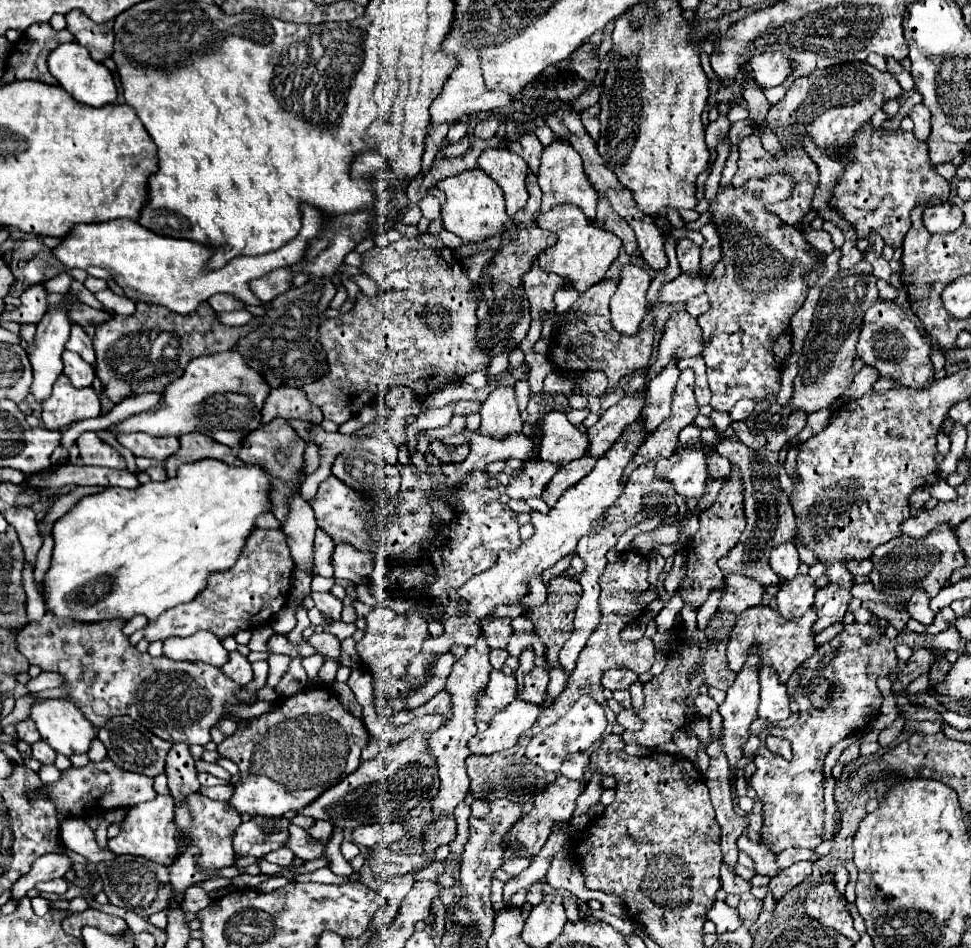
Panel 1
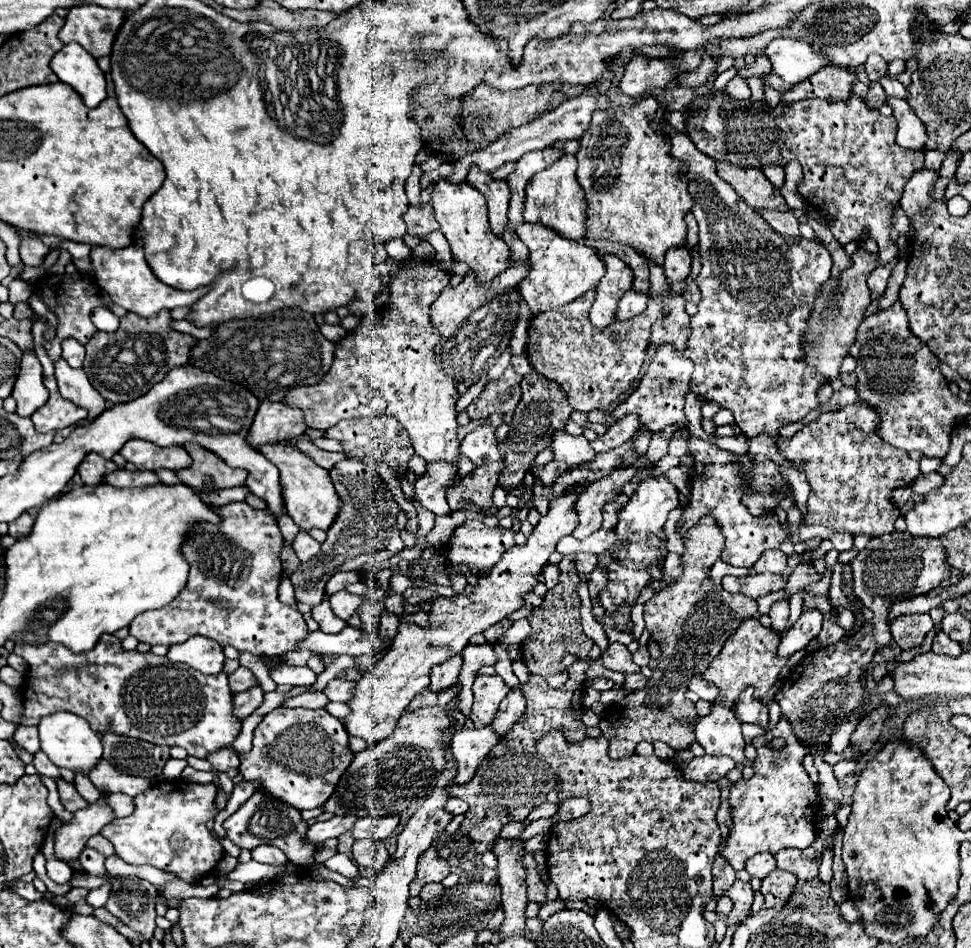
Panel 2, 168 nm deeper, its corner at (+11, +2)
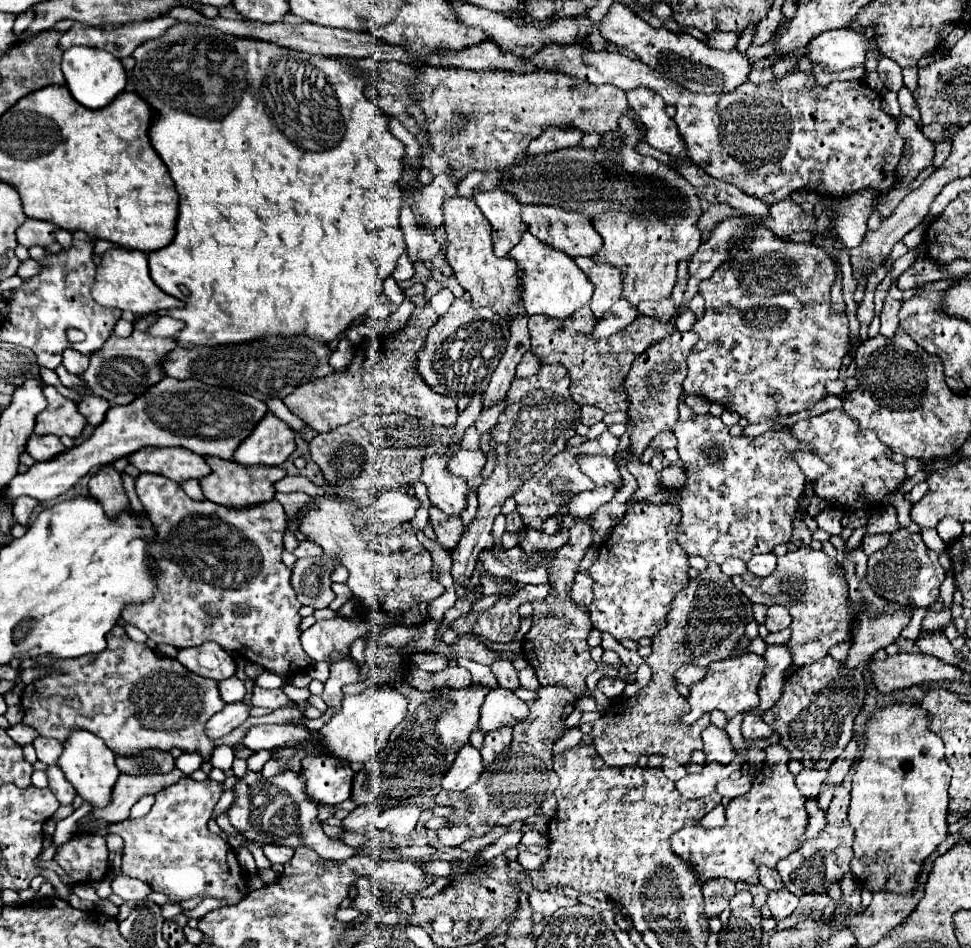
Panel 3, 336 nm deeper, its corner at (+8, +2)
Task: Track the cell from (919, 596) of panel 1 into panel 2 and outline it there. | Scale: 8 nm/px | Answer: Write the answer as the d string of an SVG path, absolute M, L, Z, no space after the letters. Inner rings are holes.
M929 614L899 616L891 626L891 636L901 650L911 650L921 646L923 638L931 628L933 628L933 620Z

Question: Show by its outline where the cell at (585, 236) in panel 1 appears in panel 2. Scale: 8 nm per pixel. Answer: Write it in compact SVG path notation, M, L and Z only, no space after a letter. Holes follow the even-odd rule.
M523 224L517 228L517 236L529 248L529 262L531 262L529 274L521 282L521 294L529 304L531 312L535 314L561 308L577 300L587 290L595 290L599 280L603 278L605 266L601 256L585 244L567 240L541 224Z

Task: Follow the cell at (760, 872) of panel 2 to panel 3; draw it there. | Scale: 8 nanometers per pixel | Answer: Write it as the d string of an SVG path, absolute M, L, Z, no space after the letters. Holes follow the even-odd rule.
M758 866L758 874L760 874L760 884L764 884L768 890L780 890L782 888L780 874L774 868Z

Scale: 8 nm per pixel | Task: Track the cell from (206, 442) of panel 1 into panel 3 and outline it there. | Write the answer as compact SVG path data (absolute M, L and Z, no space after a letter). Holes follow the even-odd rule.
M206 458L206 464L212 468L208 476L200 478L200 488L204 496L216 504L232 506L232 508L246 508L248 504L260 504L274 498L274 482L286 476L286 472L280 466L244 466L234 460L222 460L222 458Z

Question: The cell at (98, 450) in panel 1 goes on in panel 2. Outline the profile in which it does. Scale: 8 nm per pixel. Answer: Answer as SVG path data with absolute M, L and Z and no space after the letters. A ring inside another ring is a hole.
M89 454L89 456L85 456L85 460L79 466L79 476L81 476L83 484L99 486L99 484L103 484L105 474L115 472L115 470L117 470L117 466L111 460L103 460L97 454Z

